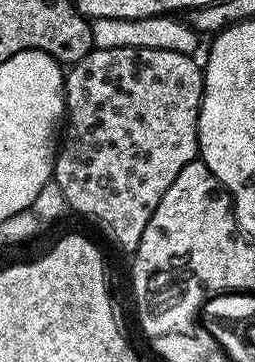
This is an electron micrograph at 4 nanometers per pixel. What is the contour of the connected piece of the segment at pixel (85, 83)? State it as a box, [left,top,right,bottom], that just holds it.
[52,48,205,253]

